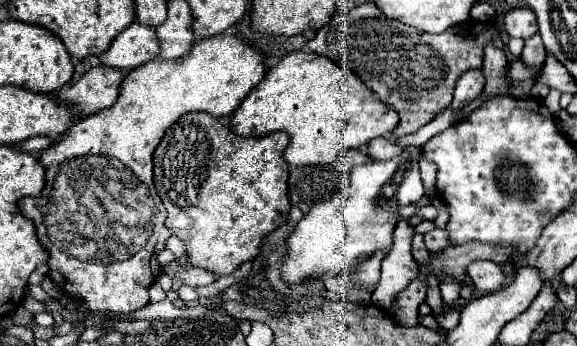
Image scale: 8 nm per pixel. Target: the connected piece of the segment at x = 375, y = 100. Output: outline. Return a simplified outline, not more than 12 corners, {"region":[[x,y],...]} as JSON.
{"region":[[313,51],[269,69],[237,135],[287,131],[291,165],[327,165],[399,115]]}

